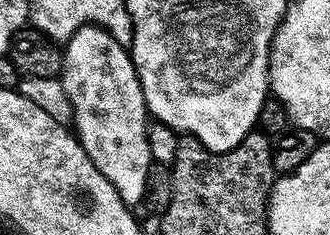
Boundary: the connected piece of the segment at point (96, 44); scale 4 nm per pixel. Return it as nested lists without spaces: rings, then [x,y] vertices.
[[[83,27],[72,39],[67,40],[65,44],[65,63],[66,66],[64,66],[63,69],[61,82],[75,110],[74,126],[76,128],[79,127],[79,131],[77,130],[78,138],[81,140],[83,146],[86,147],[89,157],[95,162],[97,169],[101,169],[103,176],[115,186],[117,193],[123,198],[124,203],[128,205],[142,204],[147,198],[147,178],[153,166],[153,160],[151,160],[151,139],[147,136],[149,112],[147,109],[147,102],[145,101],[145,93],[141,89],[141,81],[137,77],[137,69],[135,68],[134,61],[130,57],[128,48],[122,47],[122,45],[107,31],[104,31],[102,27]]]

